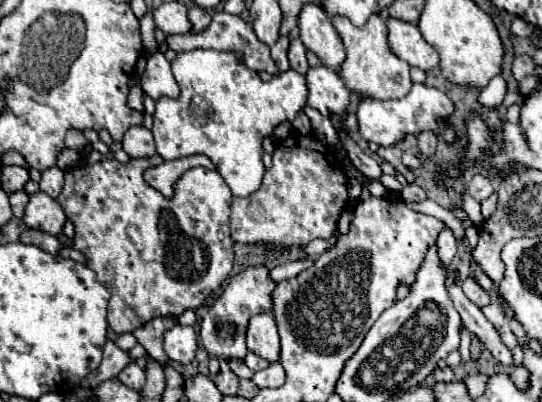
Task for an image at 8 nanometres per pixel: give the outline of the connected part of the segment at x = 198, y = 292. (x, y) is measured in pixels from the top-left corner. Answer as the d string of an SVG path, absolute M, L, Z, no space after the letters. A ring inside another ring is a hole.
M155 154L149 158L133 158L127 164L107 158L85 168L71 168L65 174L65 186L57 198L65 216L75 224L73 248L87 258L87 266L97 278L113 290L107 322L115 334L133 332L159 316L181 316L189 308L199 308L233 268L233 240L229 236L233 194L221 174L201 166L189 168L173 184L173 198L165 198L143 180L143 170L161 162L163 158Z

